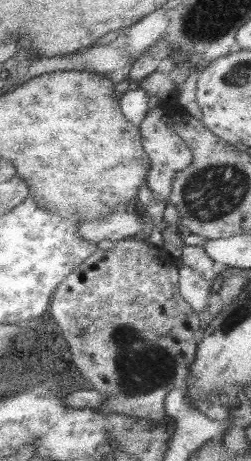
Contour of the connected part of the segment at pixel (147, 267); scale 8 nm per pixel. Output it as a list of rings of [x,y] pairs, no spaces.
[[[131,238],[128,240],[118,240],[114,243],[114,246],[110,249],[100,249],[96,248],[94,253],[90,254],[82,263],[79,263],[66,277],[58,283],[55,287],[52,295],[52,300],[50,301],[50,317],[52,317],[52,321],[56,323],[56,327],[58,331],[64,337],[64,341],[66,345],[68,345],[68,349],[71,352],[70,360],[74,367],[80,373],[80,377],[82,380],[86,381],[90,386],[90,389],[94,389],[94,391],[98,391],[100,393],[100,399],[104,402],[100,402],[100,406],[97,407],[98,411],[104,411],[104,413],[116,413],[116,415],[124,415],[124,417],[136,417],[136,419],[144,419],[144,421],[148,421],[150,425],[156,425],[156,423],[162,423],[164,421],[165,411],[164,411],[164,397],[170,391],[170,389],[174,389],[174,387],[178,387],[184,384],[184,377],[189,372],[189,366],[195,361],[196,353],[197,353],[197,343],[199,334],[201,330],[199,328],[200,321],[197,317],[197,314],[185,303],[184,299],[179,295],[178,289],[178,274],[176,273],[176,267],[174,267],[174,261],[172,261],[172,257],[170,259],[166,259],[166,253],[164,253],[164,259],[155,259],[154,257],[154,245],[148,243],[146,240],[140,240],[137,238]]]

